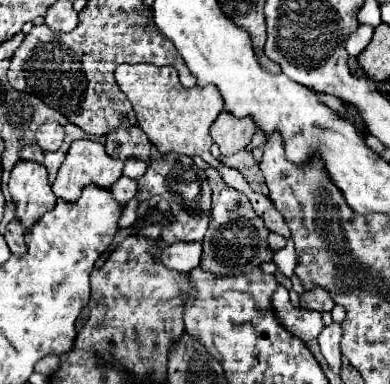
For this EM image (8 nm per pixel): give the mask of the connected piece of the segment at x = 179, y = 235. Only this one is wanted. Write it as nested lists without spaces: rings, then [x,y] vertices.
[[[163,156],[153,158],[151,166],[147,168],[145,176],[139,180],[139,196],[143,200],[149,196],[161,196],[171,204],[173,220],[163,230],[163,240],[167,244],[173,242],[201,242],[207,224],[209,224],[209,210],[211,210],[211,188],[207,184],[205,172],[197,166],[193,166],[193,160],[189,156]]]

